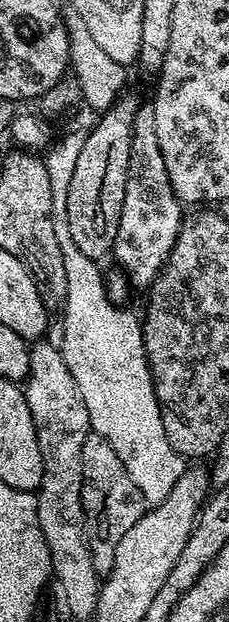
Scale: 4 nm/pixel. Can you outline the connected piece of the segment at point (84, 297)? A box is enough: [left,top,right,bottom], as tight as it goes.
[45,153,185,507]

